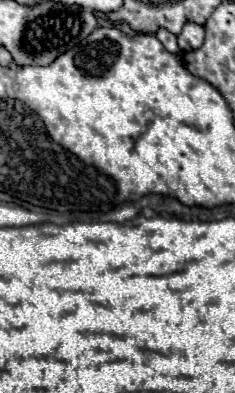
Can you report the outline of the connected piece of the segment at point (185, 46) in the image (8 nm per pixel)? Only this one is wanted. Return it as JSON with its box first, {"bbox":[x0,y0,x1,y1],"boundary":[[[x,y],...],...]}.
{"bbox":[178,24,204,52],"boundary":[[[186,24],[182,34],[178,36],[178,44],[184,52],[200,50],[200,46],[204,44],[204,28],[198,24]]]}

